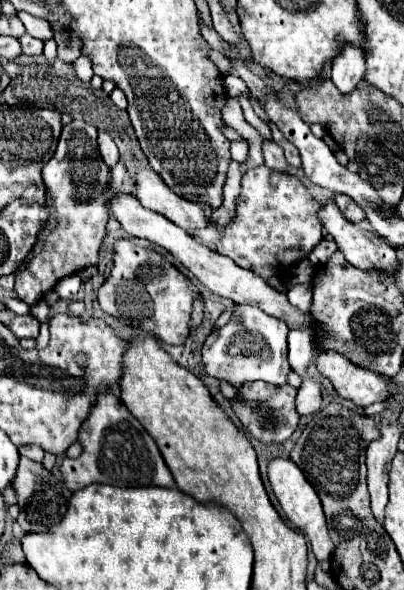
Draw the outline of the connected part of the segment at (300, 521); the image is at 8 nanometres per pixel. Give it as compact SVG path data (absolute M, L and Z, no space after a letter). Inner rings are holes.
M278 457L278 459L272 459L270 465L268 465L268 477L270 477L270 483L272 483L272 489L274 489L274 495L276 499L280 501L286 517L302 531L306 533L306 537L310 539L310 545L312 545L312 551L320 561L324 559L330 559L332 555L332 549L334 549L334 543L330 541L330 535L328 535L328 527L326 527L326 519L324 519L324 511L322 511L322 503L320 503L320 497L318 493L314 491L314 487L308 483L308 479L304 477L304 473L296 467L294 461L290 459L284 459L284 457Z

